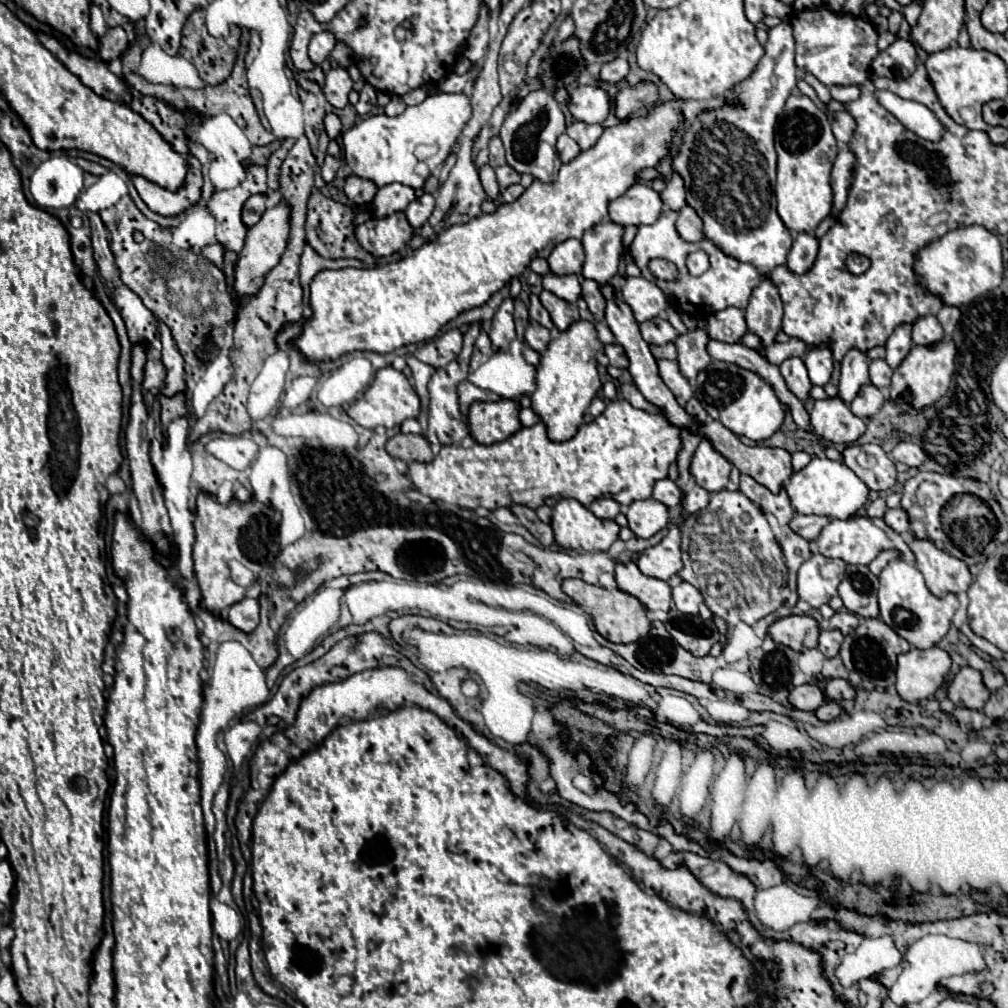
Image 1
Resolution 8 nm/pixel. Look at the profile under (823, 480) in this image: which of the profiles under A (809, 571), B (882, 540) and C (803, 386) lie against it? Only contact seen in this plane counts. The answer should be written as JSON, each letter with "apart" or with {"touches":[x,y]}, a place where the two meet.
{"A":"apart","B":{"touches":[844,518]},"C":"apart"}

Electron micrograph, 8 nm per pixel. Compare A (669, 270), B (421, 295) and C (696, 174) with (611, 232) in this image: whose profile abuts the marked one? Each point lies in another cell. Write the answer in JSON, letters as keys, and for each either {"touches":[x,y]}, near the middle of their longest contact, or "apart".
{"A":"apart","B":{"touches":[593,226]},"C":"apart"}

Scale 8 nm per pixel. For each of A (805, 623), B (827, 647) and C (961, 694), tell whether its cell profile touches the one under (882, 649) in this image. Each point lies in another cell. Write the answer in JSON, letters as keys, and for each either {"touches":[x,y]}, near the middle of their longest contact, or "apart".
{"A":"apart","B":{"touches":[841,645]},"C":"apart"}

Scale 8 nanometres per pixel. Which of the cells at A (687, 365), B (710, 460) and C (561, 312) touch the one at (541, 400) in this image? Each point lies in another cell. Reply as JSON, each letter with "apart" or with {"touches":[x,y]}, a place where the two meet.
{"A":"apart","B":"apart","C":{"touches":[569,325]}}

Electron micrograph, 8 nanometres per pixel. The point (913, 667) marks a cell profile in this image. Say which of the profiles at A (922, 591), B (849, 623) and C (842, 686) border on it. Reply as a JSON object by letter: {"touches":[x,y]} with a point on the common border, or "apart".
{"A":{"touches":[922,648]},"B":"apart","C":"apart"}

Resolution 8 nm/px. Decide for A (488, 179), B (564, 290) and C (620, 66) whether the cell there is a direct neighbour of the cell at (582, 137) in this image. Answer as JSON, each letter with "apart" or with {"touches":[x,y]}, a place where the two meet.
{"A":"apart","B":"apart","C":"apart"}

